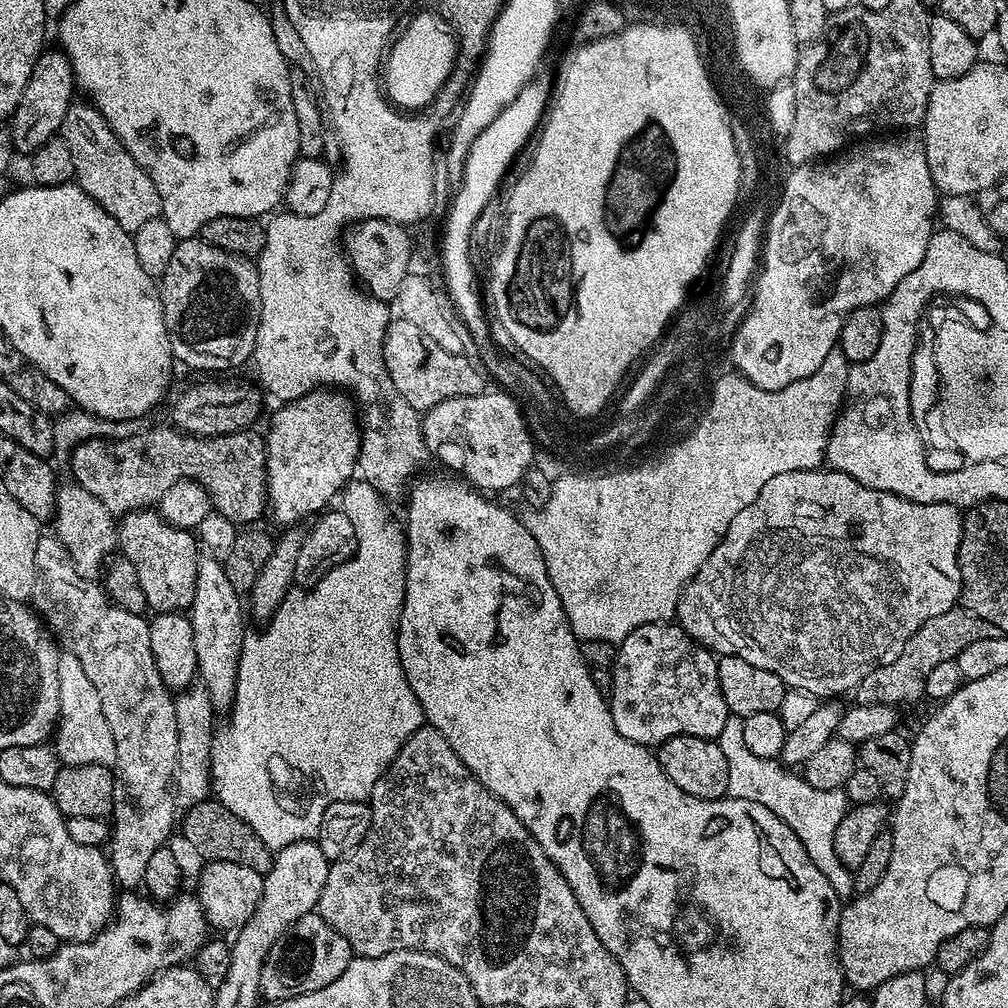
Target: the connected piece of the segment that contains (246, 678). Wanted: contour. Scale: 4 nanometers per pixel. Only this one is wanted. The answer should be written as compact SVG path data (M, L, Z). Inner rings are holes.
M363 478L353 479L345 484L342 500L343 496L342 510L354 529L354 551L347 558L333 563L327 569L329 572L317 582L316 588L300 586L288 591L284 595L284 601L267 617L268 625L257 636L245 635L236 679L236 699L232 701L230 709L232 721L221 736L219 733L212 750L211 787L214 789L215 799L220 800L222 806L226 806L226 810L238 814L238 818L242 818L242 822L246 822L250 830L254 830L254 834L258 834L258 838L262 838L262 842L266 842L266 846L273 850L285 848L294 842L316 840L320 835L322 818L334 802L367 801L378 778L400 753L400 748L425 723L418 698L406 682L406 674L402 670L396 645L396 627L400 624L400 611L404 608L404 569L408 563L405 529L401 521L399 524L392 517L391 510L384 505L387 504L385 497L376 492L374 486L370 486Z

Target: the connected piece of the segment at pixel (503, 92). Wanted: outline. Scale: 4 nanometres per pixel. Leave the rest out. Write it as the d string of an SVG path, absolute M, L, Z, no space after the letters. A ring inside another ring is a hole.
M493 24L490 39L487 41L486 55L471 81L470 91L463 101L464 109L456 120L452 141L448 144L448 184L452 187L452 196L460 195L464 190L464 171L474 140L488 132L496 120L508 111L514 98L522 92L520 80L525 86L531 84L535 72L539 70L540 60L549 51L548 40L553 39L553 36L554 32L549 28L498 28Z

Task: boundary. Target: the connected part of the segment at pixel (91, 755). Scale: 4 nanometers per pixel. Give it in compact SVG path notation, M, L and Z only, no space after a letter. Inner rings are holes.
M61 651L58 658L58 698L60 719L54 733L54 747L61 765L70 768L87 764L115 765L114 734L106 722L106 714L102 714L102 698L98 698L98 690L94 690L94 682L86 678L86 670L82 670L82 662L78 662L74 654L66 651Z

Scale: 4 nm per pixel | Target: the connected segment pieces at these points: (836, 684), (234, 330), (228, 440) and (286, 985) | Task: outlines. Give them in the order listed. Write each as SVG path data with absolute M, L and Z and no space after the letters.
M831 470L777 474L770 478L770 482L766 482L766 486L762 486L758 498L754 498L754 502L750 502L742 514L734 517L734 522L730 522L726 534L710 558L706 558L706 562L702 562L702 566L693 574L692 581L680 595L675 619L686 635L713 653L746 658L746 662L754 662L754 666L762 666L762 670L778 674L778 678L782 678L788 688L801 688L818 698L832 698L835 692L855 689L862 678L870 674L870 670L894 662L894 658L902 654L902 646L906 646L906 642L923 624L957 607L962 586L960 539L963 529L961 509L953 504L919 504L895 496L892 492L867 488L854 478Z
M199 238L181 240L177 243L174 254L170 258L170 266L166 266L166 274L158 277L158 287L162 302L162 314L168 331L168 341L172 347L172 355L179 363L181 360L188 368L197 368L200 372L208 372L204 374L220 374L216 372L228 372L231 368L240 368L244 363L252 360L252 351L256 345L258 322L260 321L260 283L255 267L245 257L235 256L226 250L218 250L218 246L210 246L205 240Z
M173 426L167 428L148 428L145 432L133 431L126 438L121 440L97 438L85 441L83 444L77 445L71 454L70 467L72 466L71 479L77 484L81 484L86 490L90 490L90 494L94 494L94 498L98 498L98 502L102 502L102 506L106 506L106 510L110 510L112 515L117 518L123 518L129 512L139 512L142 508L152 508L159 505L162 494L166 494L166 490L170 490L170 486L174 486L174 482L179 480L196 480L203 485L208 491L208 497L212 500L212 507L215 511L220 512L226 518L233 520L237 526L252 526L260 515L265 515L266 505L268 504L268 482L266 479L266 444L263 439L260 440L256 436L251 436L252 432L245 430L241 432L226 433L224 436L191 436Z
M318 914L303 916L268 951L268 958L264 961L264 969L260 975L259 991L268 1002L305 996L314 990L330 986L330 982L340 977L353 958L351 946L346 938L342 938L342 934L338 934L338 930L331 928Z

